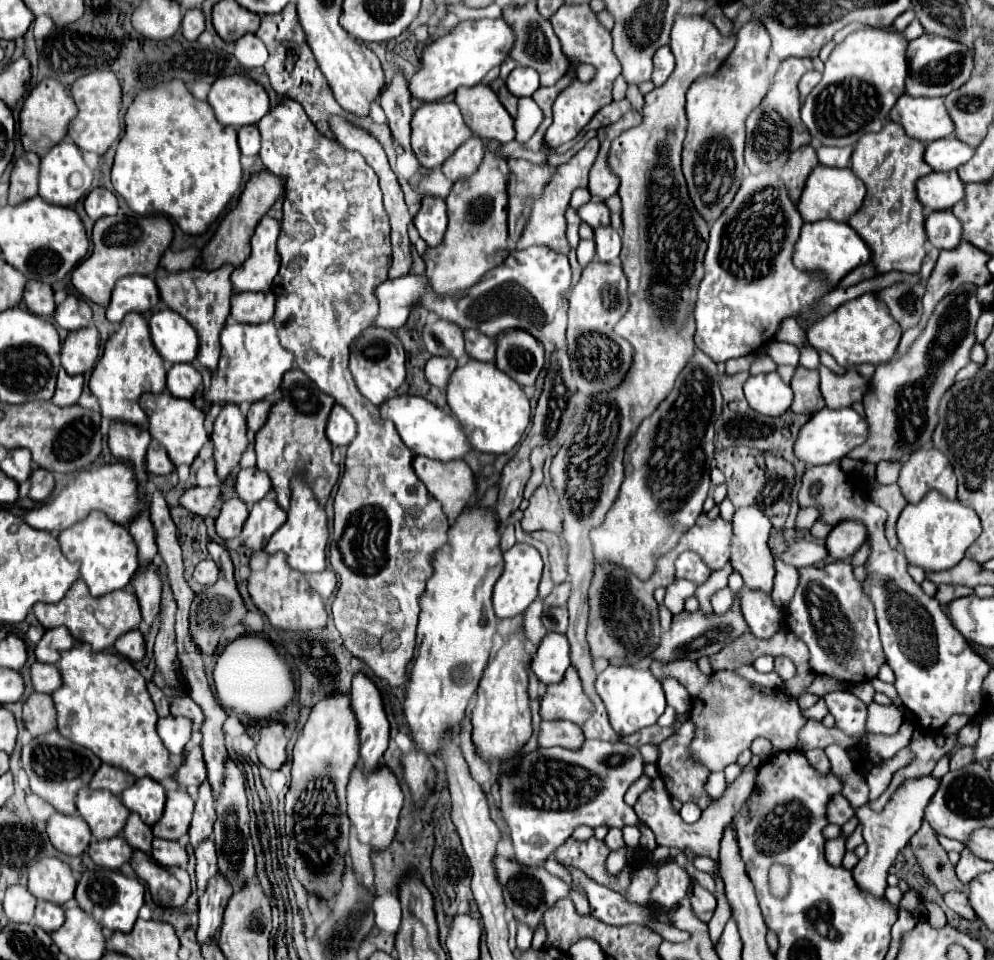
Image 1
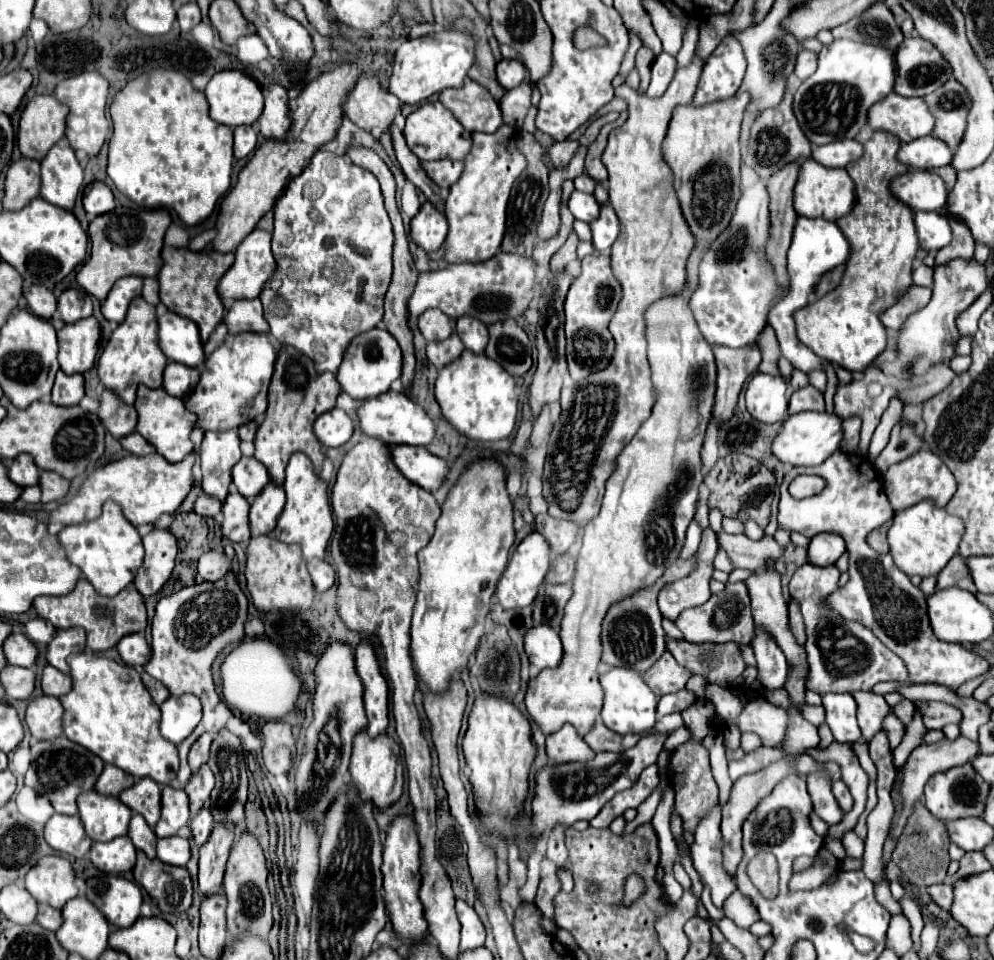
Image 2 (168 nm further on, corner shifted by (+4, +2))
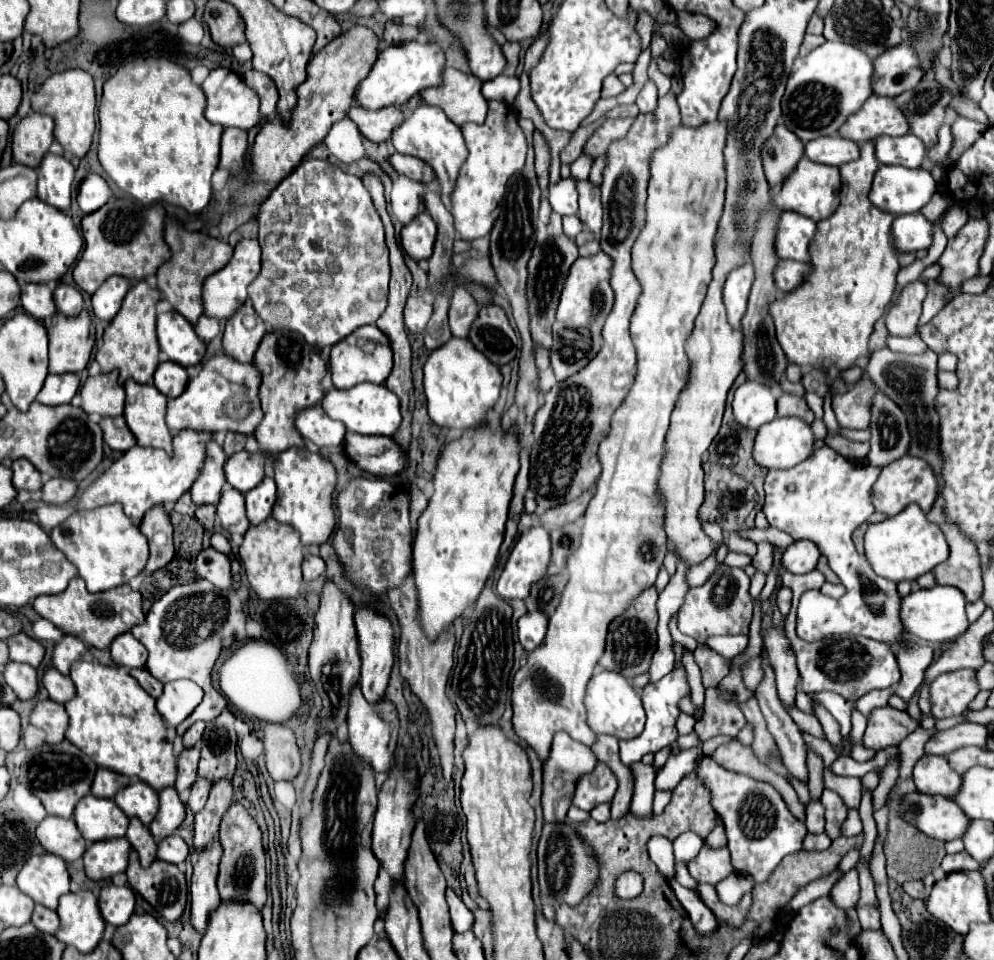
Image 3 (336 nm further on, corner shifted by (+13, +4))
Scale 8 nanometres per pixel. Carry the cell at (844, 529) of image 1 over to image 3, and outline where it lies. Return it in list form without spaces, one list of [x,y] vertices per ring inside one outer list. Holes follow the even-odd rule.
[[[799,540],[783,552],[783,568],[793,574],[805,574],[817,566],[819,556],[821,552],[815,542]]]

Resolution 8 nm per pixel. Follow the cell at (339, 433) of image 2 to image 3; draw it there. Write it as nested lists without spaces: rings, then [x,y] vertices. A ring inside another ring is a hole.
[[[321,406],[305,408],[297,414],[295,426],[303,438],[315,442],[321,448],[341,446],[345,440],[345,426],[331,420]]]

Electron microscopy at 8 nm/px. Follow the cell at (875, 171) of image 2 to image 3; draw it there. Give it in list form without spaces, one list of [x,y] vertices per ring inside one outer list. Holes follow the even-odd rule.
[[[873,142],[861,144],[861,156],[855,162],[841,164],[841,204],[837,212],[819,222],[817,228],[817,244],[813,244],[813,272],[797,290],[785,294],[785,298],[775,300],[771,304],[771,316],[777,328],[777,340],[789,362],[799,366],[813,368],[835,368],[847,370],[855,366],[861,356],[869,356],[869,338],[873,334],[875,322],[885,314],[887,306],[895,298],[895,276],[899,272],[897,250],[891,242],[891,224],[893,216],[889,212],[881,212],[869,200],[869,190],[873,176],[879,168],[875,158]]]

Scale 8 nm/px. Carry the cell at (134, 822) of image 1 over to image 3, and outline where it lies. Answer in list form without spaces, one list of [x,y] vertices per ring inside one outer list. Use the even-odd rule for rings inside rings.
[[[131,818],[125,836],[127,836],[127,840],[131,842],[131,846],[139,852],[141,866],[147,868],[147,866],[155,860],[155,852],[157,852],[157,844],[155,844],[155,838],[151,836],[149,828],[143,826],[141,820]]]

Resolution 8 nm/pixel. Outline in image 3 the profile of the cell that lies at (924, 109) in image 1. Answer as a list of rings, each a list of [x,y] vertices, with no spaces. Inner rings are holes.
[[[869,96],[861,110],[857,110],[841,126],[841,136],[857,144],[873,140],[877,136],[905,136],[909,132],[909,122],[897,108],[893,98]]]

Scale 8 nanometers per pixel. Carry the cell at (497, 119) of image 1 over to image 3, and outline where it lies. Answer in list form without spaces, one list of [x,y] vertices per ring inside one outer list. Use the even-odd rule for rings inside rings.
[[[447,68],[441,86],[427,88],[421,96],[427,104],[439,106],[457,126],[463,126],[465,122],[485,122],[487,100],[481,94],[481,82],[473,74]]]

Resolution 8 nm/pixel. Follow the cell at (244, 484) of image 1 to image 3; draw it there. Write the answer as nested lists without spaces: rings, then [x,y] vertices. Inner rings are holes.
[[[237,452],[225,462],[225,476],[227,482],[239,490],[241,494],[247,494],[251,488],[255,488],[263,480],[263,462],[265,454],[255,452]]]

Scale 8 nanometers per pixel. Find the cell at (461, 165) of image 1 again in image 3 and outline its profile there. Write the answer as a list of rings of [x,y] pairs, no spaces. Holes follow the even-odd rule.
[[[395,152],[389,160],[391,160],[393,168],[395,168],[399,174],[409,176],[411,180],[417,180],[417,182],[423,182],[423,184],[435,180],[433,168],[429,168],[429,164],[425,164],[423,160],[415,158],[415,156],[405,156],[405,154]]]

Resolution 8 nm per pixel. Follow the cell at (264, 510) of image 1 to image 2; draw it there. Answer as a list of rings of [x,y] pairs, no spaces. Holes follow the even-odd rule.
[[[270,482],[252,502],[250,506],[250,528],[252,536],[262,536],[270,534],[276,526],[276,520],[284,508],[286,494],[284,488]]]

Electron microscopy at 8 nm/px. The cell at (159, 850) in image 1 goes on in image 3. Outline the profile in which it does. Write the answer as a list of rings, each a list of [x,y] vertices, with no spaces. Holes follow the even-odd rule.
[[[179,834],[163,838],[157,844],[157,858],[159,860],[165,860],[165,862],[171,862],[171,864],[181,864],[187,858],[187,854],[189,854],[189,848]]]

